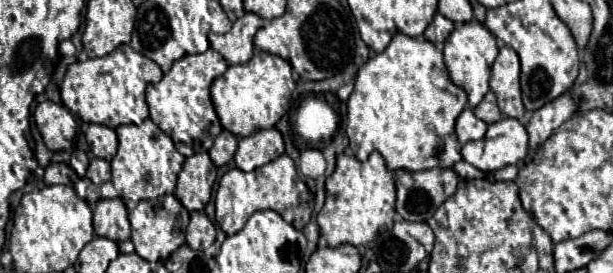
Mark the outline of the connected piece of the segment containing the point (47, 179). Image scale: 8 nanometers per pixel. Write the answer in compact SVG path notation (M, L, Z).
M50 163L46 167L46 173L44 173L44 183L46 185L56 185L56 183L74 185L78 179L80 177L76 175L76 171L66 163Z

